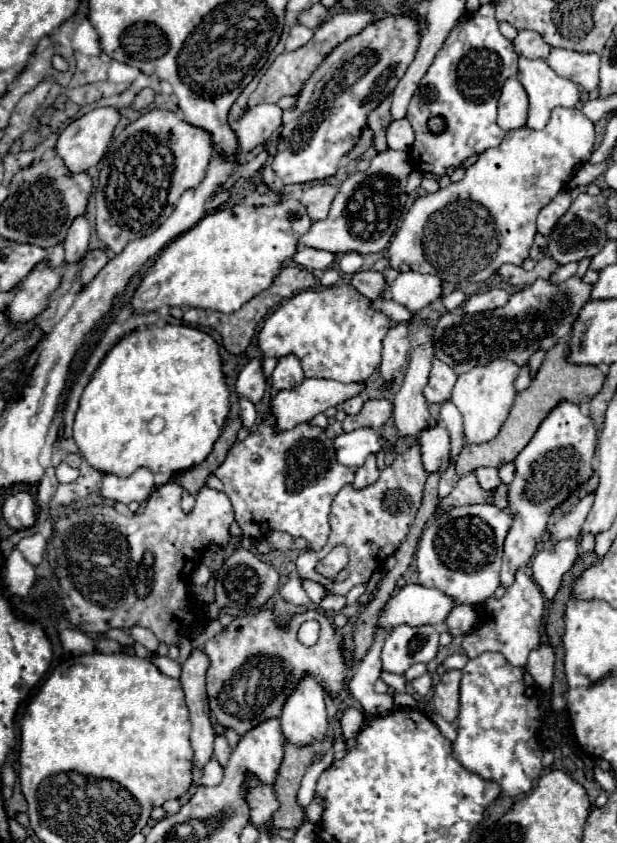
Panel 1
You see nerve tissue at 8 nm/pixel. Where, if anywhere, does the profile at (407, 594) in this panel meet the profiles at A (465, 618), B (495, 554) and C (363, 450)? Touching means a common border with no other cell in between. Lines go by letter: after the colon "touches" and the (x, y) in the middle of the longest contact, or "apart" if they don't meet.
A: touches (448, 615)
B: touches (439, 589)
C: apart

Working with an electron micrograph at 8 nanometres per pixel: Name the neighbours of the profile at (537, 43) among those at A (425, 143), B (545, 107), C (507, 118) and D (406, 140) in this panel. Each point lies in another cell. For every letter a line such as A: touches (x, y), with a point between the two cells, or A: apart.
A: touches (514, 48)
B: touches (532, 58)
C: apart
D: apart

